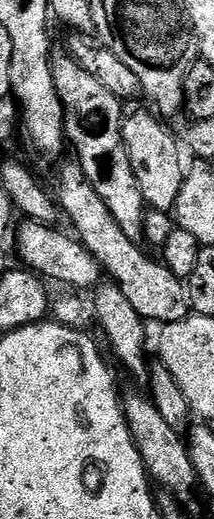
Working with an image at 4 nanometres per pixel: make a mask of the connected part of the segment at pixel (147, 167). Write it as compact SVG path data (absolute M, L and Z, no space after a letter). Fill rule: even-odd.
M137 110L134 112L133 115L130 116L129 118L129 115L128 117L126 117L124 119L124 122L123 122L123 140L125 141L125 150L126 152L128 152L129 154L129 159L131 160L131 164L133 165L133 167L135 168L135 176L137 177L137 183L139 184L139 188L141 189L141 191L143 192L143 196L145 197L145 200L146 200L146 203L152 208L152 209L155 209L155 210L163 210L163 211L166 211L166 212L169 212L169 211L172 211L173 209L173 205L175 205L175 203L177 203L177 197L179 196L179 188L181 187L181 179L183 177L183 165L181 166L181 150L182 150L182 147L179 145L179 142L178 142L178 146L177 147L177 142L175 139L173 139L173 134L171 131L168 130L167 127L165 126L168 126L166 125L166 123L164 121L162 121L162 119L160 117L158 117L158 115L156 113L153 113L153 112L150 112L150 114L148 114L147 111L145 110Z

